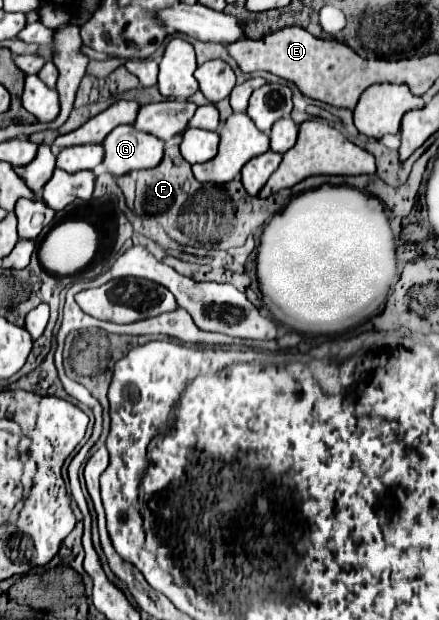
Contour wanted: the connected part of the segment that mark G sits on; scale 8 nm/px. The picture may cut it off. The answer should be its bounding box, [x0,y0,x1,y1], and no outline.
[103,125,163,177]

